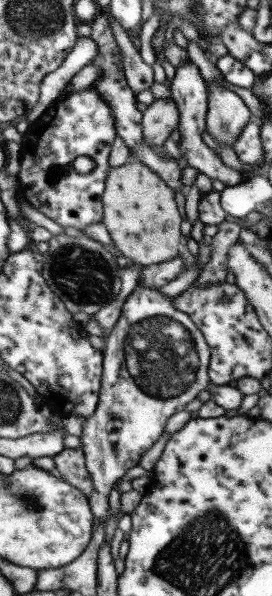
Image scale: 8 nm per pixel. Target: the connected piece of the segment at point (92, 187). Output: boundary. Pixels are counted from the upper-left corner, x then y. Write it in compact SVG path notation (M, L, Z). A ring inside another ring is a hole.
M94 85L86 90L78 90L70 96L58 97L53 101L28 130L21 140L20 171L17 174L20 182L20 192L24 198L36 209L60 224L62 228L77 228L84 230L90 224L102 222L103 216L103 192L105 191L106 177L110 170L108 163L116 134L114 127L114 115L110 105ZM77 156L88 156L95 161L96 167L88 174L81 174L74 168L74 160Z

